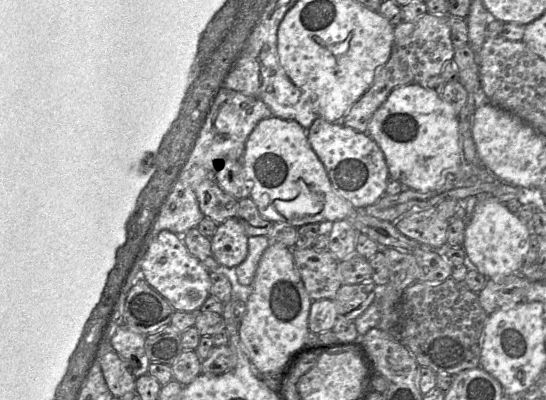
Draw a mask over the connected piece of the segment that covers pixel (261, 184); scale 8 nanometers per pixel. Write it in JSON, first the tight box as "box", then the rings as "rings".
{"box":[242,116,427,253],"rings":[[[276,116],[262,119],[246,140],[242,157],[249,197],[259,213],[270,222],[286,223],[296,228],[309,223],[347,220],[358,233],[374,240],[380,248],[394,248],[413,253],[427,248],[401,234],[391,222],[368,216],[355,208],[332,188],[324,165],[312,150],[306,130],[295,121]]]}

